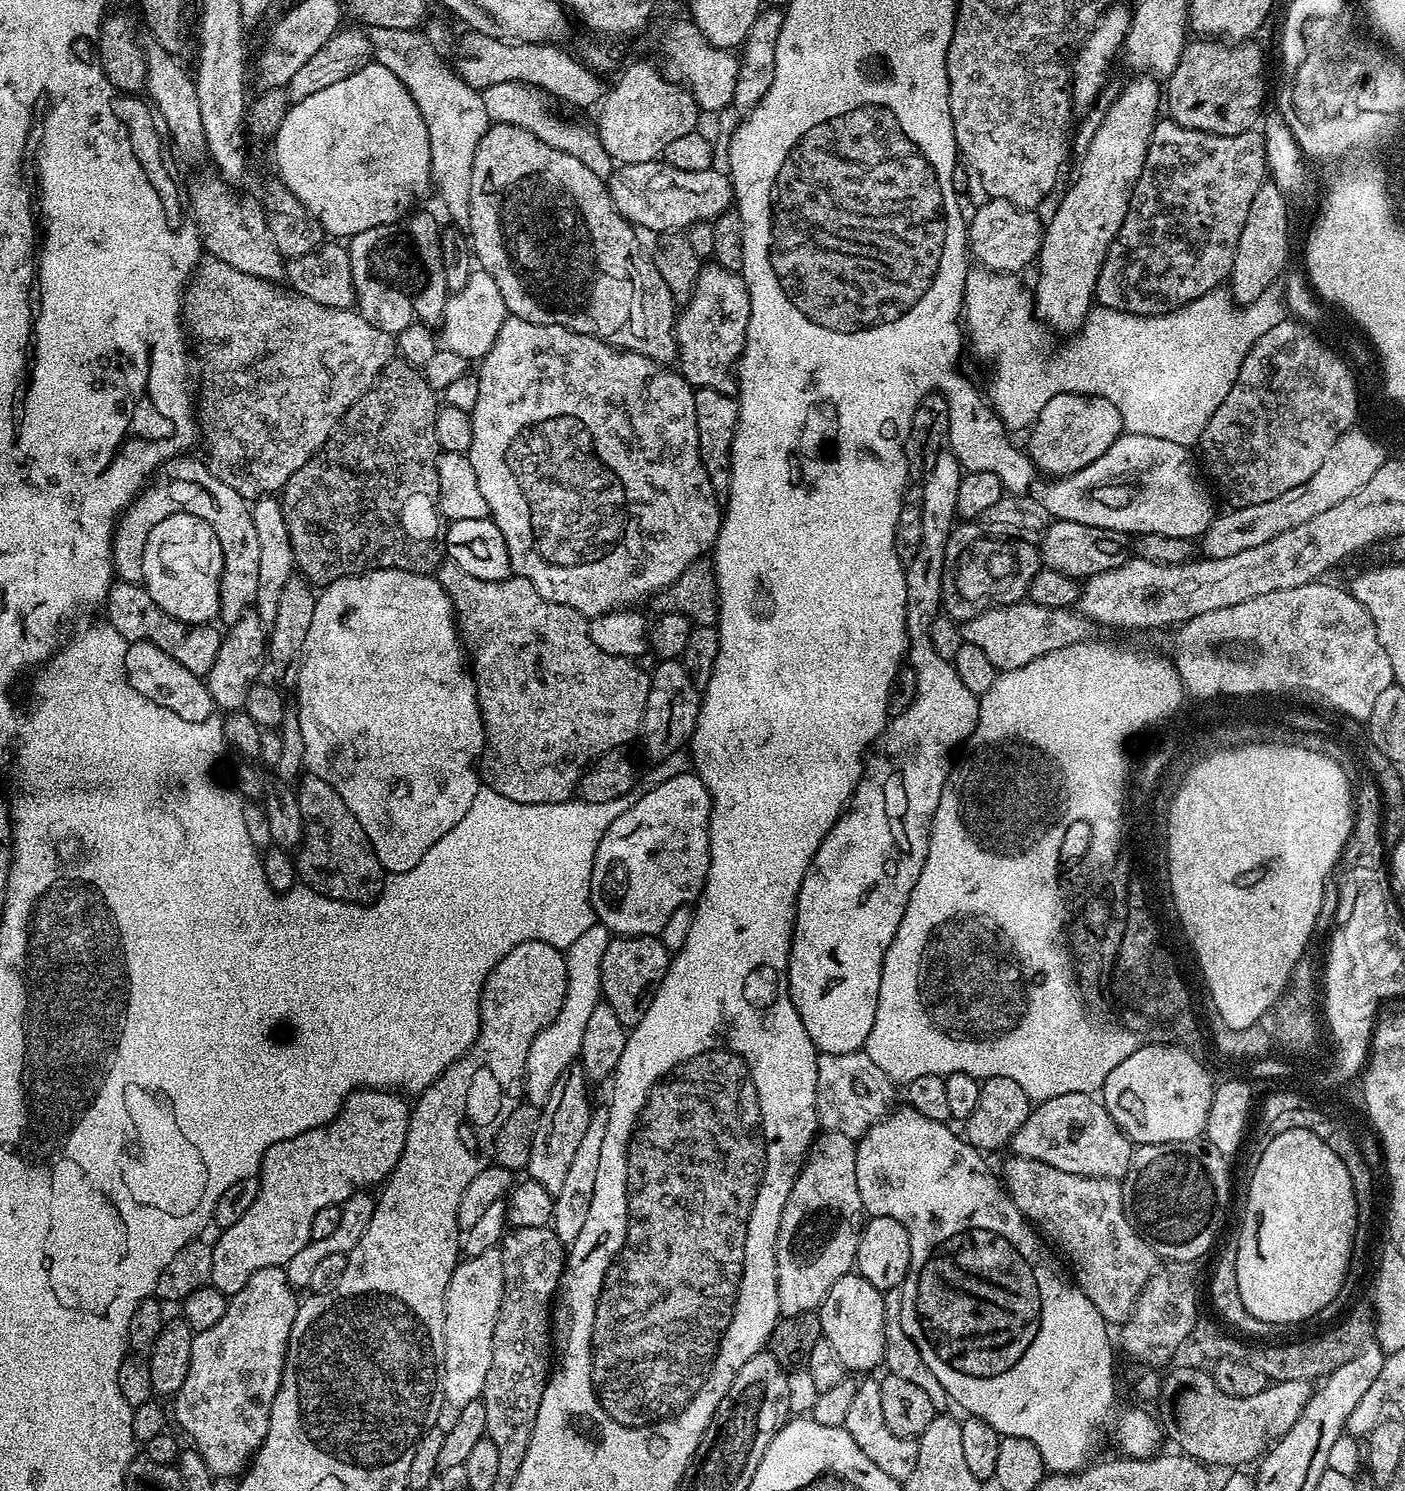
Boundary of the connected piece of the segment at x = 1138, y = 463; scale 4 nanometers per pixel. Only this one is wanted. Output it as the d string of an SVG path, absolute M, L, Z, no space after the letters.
M1124 432L1116 439L1114 446L1110 446L1110 450L1102 454L1102 458L1094 458L1090 466L1069 476L1045 479L1045 484L1038 485L1032 496L1049 517L1057 520L1102 526L1106 530L1118 530L1125 534L1158 534L1192 540L1202 536L1207 530L1214 518L1214 511L1212 512L1213 493L1198 467L1197 457L1193 453L1192 457L1188 452L1191 451L1185 445L1170 442L1166 438L1150 438L1146 434Z

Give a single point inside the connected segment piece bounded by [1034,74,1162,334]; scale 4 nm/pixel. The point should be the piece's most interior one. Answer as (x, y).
(1077, 237)

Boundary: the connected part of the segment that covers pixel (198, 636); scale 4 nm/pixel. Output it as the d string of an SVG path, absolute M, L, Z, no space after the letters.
M116 580L108 592L107 608L107 623L112 624L124 640L145 640L153 643L201 678L206 677L214 666L215 655L218 654L222 639L222 632L219 632L221 629L216 626L189 626L175 620L158 607L154 598L150 598L143 583L131 584L125 580Z

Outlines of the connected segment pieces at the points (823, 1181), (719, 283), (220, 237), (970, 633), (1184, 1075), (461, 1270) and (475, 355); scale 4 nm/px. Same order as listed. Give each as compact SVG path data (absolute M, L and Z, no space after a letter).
M821 1131L812 1141L804 1164L796 1176L782 1210L782 1222L776 1235L776 1285L781 1317L796 1316L803 1312L816 1312L826 1298L830 1286L846 1273L853 1271L860 1235L866 1223L862 1194L858 1194L856 1173L856 1141L846 1134Z
M708 262L703 265L696 279L692 295L687 297L688 304L679 309L676 318L676 355L678 371L693 389L709 388L718 390L727 396L733 395L738 388L738 365L740 356L744 353L746 330L750 318L750 294L740 272L724 269L722 265Z
M219 175L204 176L201 180L196 180L192 184L192 189L187 189L186 196L190 201L190 215L196 222L200 230L202 244L205 249L208 248L213 257L227 265L234 266L235 269L242 270L243 273L254 274L255 277L262 277L264 280L273 282L281 281L286 274L286 260L279 252L278 247L273 240L268 228L267 213L263 203L250 196L244 197L240 206L232 194L233 185L229 181L221 178Z
M1031 602L991 608L959 625L963 643L979 646L997 670L1006 672L1026 666L1026 662L1034 662L1034 658L1042 658L1042 654L1050 654L1062 646L1089 639L1088 628L1090 621L1071 607L1047 608Z
M1144 1048L1144 1052L1136 1052L1136 1056L1132 1056L1132 1060L1128 1060L1128 1064L1119 1064L1114 1066L1114 1070L1110 1070L1102 1089L1102 1103L1104 1109L1110 1114L1110 1118L1114 1118L1114 1122L1128 1135L1133 1145L1195 1140L1204 1136L1206 1118L1210 1114L1211 1100L1208 1098L1208 1077L1204 1076L1204 1072L1200 1072L1200 1068L1196 1068L1196 1064L1192 1064L1192 1060L1188 1060L1188 1056L1184 1056L1184 1052L1168 1052L1168 1048Z
M499 1247L483 1254L461 1259L446 1286L446 1310L444 1311L444 1358L440 1373L440 1391L443 1403L450 1406L466 1406L466 1402L481 1399L486 1386L486 1374L490 1374L490 1358L494 1354L494 1326L504 1297L503 1254Z
M474 270L469 274L466 286L448 297L444 318L438 325L443 347L454 354L462 354L462 358L469 362L479 362L494 346L494 338L498 338L498 330L502 330L509 315L506 302L502 302L502 290L498 290L498 282L494 282L490 274Z

